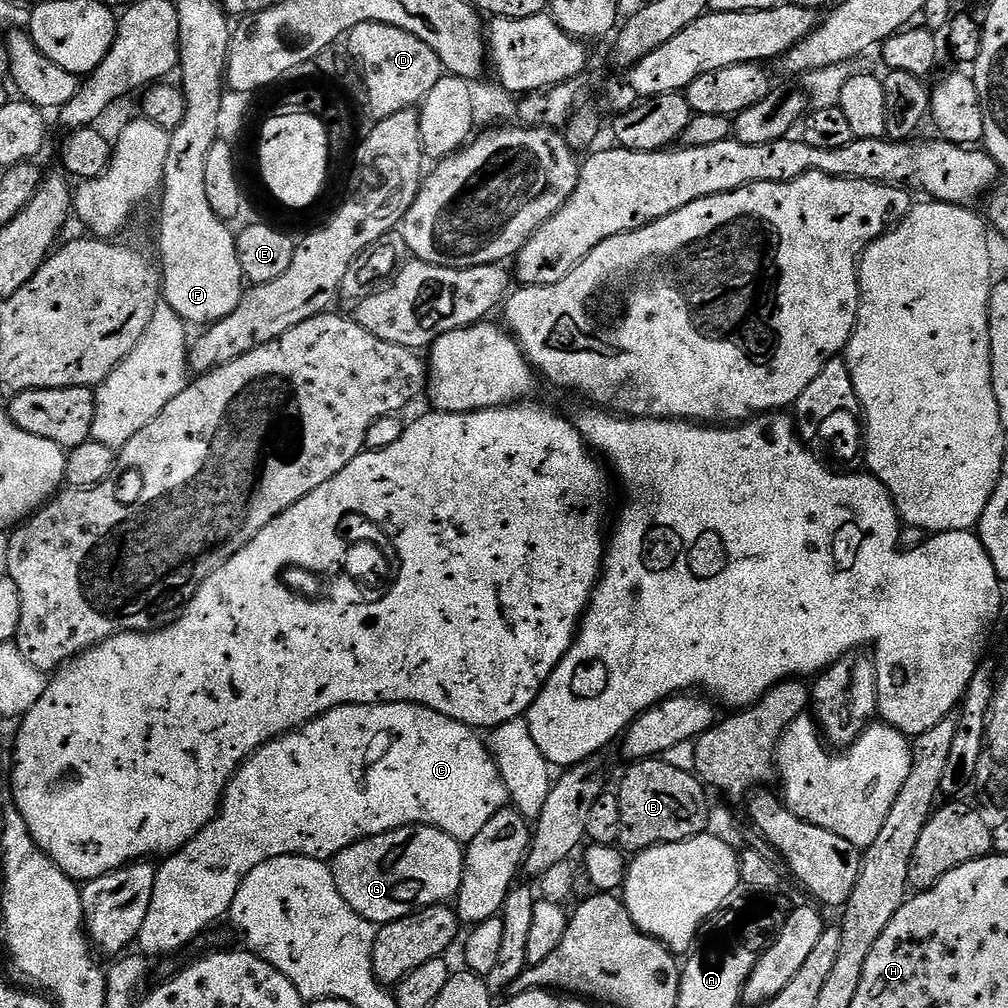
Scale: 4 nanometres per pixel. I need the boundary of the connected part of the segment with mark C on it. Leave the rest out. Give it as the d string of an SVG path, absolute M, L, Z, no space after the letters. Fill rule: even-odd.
M347 704L330 710L325 716L317 716L315 720L311 720L309 724L296 729L295 732L287 732L285 736L263 744L232 775L232 781L226 786L224 799L220 801L220 811L216 813L215 818L191 842L172 853L157 867L154 898L150 898L150 911L146 913L146 922L142 922L138 941L138 948L144 951L141 953L148 958L168 956L171 952L180 952L187 944L194 943L215 920L220 920L223 916L225 919L231 913L234 894L238 894L238 886L246 878L246 874L250 874L254 866L262 866L262 862L270 858L309 856L315 860L328 862L333 856L346 850L346 846L354 846L354 842L393 832L395 828L409 828L411 824L425 824L437 828L450 834L450 838L461 842L473 840L478 830L482 830L482 826L486 826L486 822L490 822L494 814L501 812L510 800L506 782L498 770L496 759L492 757L482 736L480 740L480 736L481 733L477 729L466 726L454 718L446 718L446 714L438 714L424 704Z

